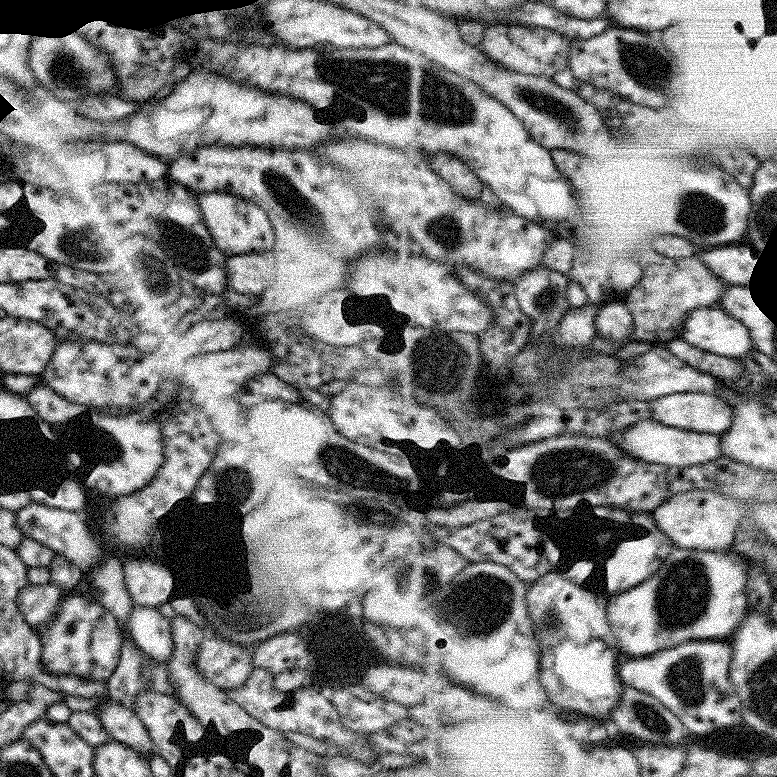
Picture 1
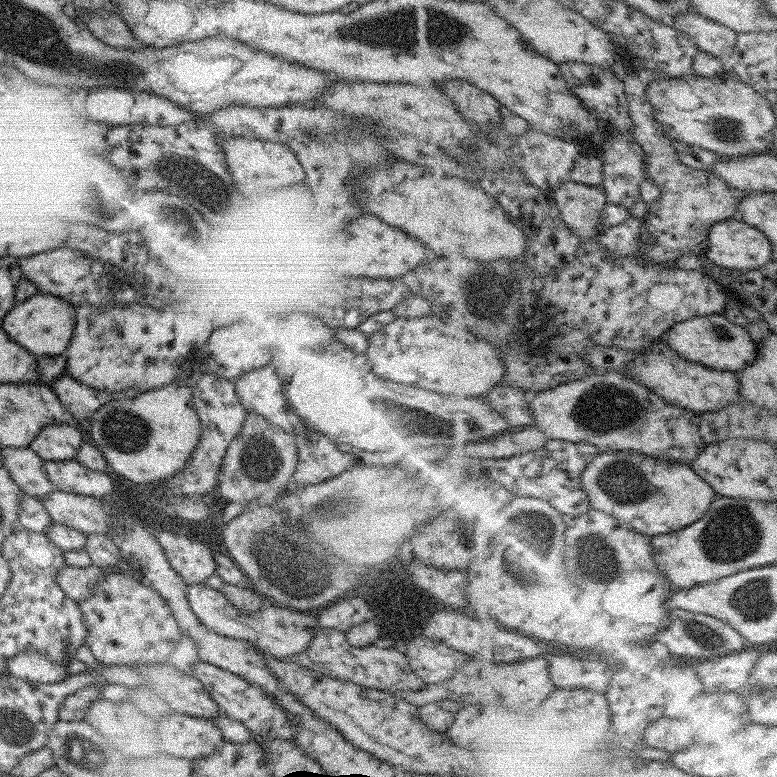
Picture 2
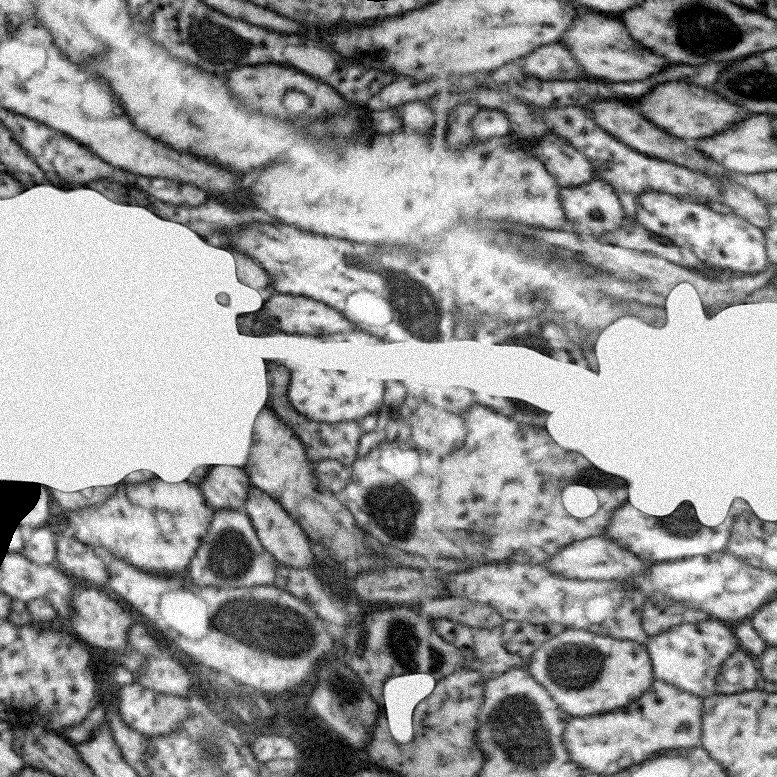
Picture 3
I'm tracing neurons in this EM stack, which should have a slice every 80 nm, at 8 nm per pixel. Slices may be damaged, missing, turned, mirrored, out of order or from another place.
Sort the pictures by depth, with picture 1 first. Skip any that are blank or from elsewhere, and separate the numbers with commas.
1, 2, 3

